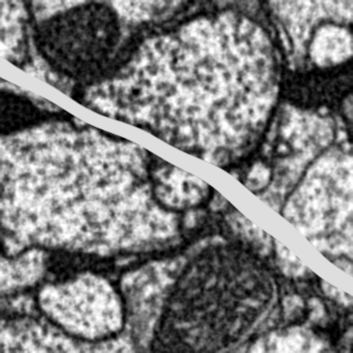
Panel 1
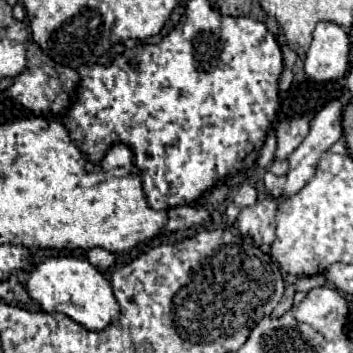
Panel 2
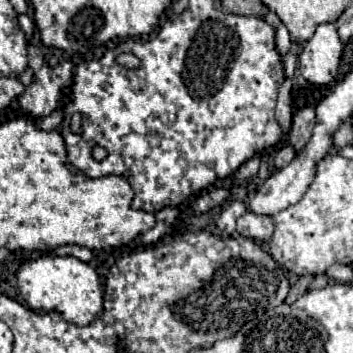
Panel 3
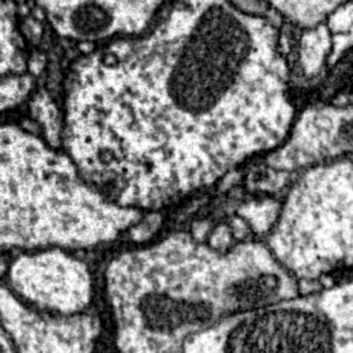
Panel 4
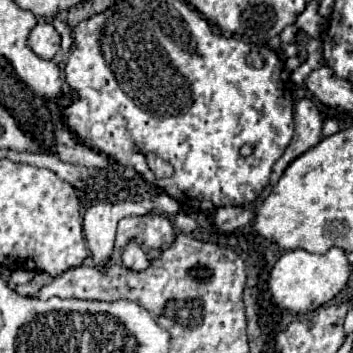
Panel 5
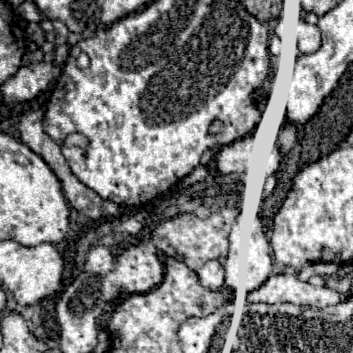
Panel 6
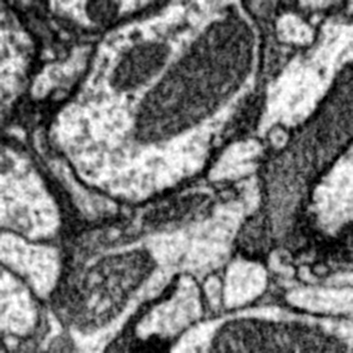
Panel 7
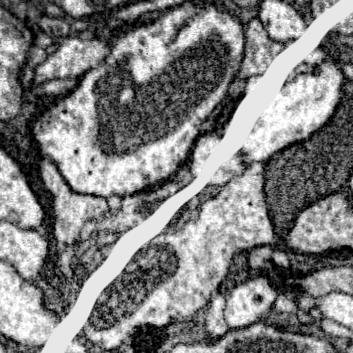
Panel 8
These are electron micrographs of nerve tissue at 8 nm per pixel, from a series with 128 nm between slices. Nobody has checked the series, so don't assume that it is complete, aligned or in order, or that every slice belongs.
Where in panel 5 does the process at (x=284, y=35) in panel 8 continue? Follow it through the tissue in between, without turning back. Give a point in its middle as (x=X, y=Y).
(x=44, y=41)

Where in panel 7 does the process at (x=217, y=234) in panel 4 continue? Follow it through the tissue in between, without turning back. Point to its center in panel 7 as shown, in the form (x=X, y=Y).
(x=212, y=287)

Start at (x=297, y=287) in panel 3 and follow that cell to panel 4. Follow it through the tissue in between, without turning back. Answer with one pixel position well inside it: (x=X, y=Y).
(x=306, y=286)

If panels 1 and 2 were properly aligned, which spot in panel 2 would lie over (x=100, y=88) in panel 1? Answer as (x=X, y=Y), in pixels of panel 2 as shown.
(x=96, y=95)

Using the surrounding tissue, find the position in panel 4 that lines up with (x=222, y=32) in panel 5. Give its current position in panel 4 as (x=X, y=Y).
(x=130, y=32)

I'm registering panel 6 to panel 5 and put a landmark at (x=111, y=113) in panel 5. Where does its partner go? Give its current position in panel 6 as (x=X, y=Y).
(x=230, y=111)

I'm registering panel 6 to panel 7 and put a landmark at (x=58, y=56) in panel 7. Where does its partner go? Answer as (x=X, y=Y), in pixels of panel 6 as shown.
(x=49, y=54)

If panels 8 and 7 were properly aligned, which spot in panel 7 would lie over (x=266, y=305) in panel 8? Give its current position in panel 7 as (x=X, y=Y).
(x=261, y=301)

